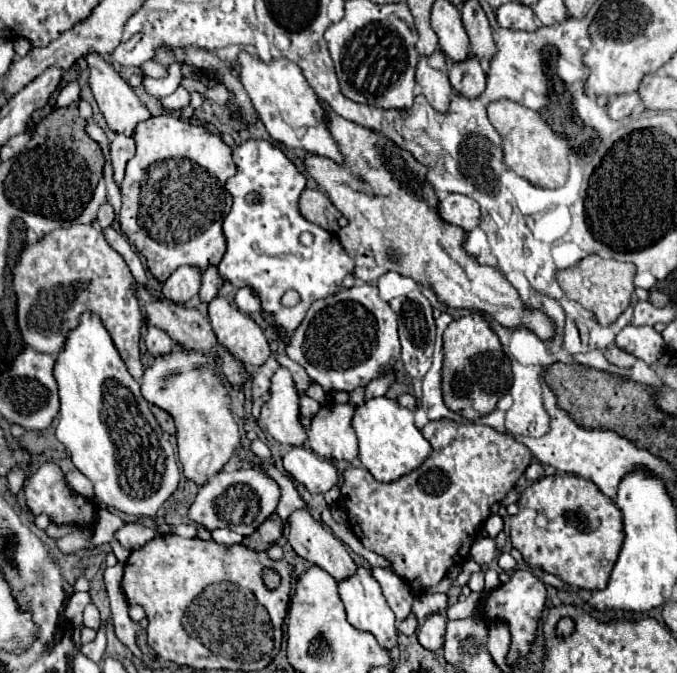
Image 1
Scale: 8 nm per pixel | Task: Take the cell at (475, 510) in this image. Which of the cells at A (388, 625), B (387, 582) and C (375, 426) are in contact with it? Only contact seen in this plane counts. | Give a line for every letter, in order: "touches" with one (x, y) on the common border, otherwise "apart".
A: apart
B: touches (403, 580)
C: touches (408, 472)

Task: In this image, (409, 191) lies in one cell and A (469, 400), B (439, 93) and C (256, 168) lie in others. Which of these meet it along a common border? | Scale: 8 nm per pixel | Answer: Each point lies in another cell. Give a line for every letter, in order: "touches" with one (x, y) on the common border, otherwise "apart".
A: touches (480, 313)
B: apart
C: touches (345, 252)

